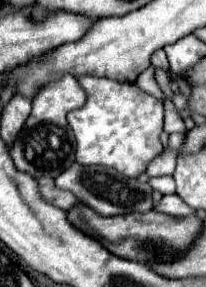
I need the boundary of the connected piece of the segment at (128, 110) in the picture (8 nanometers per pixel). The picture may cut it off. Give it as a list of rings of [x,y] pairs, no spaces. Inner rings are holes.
[[[81,75],[81,77],[77,77],[77,81],[87,95],[85,105],[79,109],[73,109],[67,115],[69,127],[73,129],[73,133],[77,137],[77,163],[111,165],[125,177],[133,177],[133,179],[139,177],[147,169],[147,165],[163,151],[159,135],[163,133],[165,109],[161,109],[159,99],[149,99],[147,93],[133,91],[131,83],[117,83],[111,79],[101,79],[101,77],[91,77],[91,75]]]

